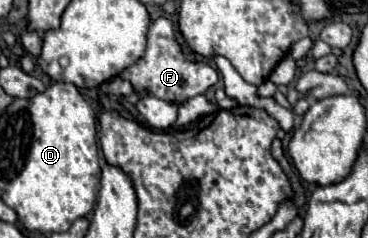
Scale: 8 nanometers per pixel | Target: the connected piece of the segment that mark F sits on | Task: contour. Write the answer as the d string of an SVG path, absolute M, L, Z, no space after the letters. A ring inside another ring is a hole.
M159 17L157 21L151 23L149 29L149 37L147 37L147 49L145 55L131 67L127 67L121 73L123 79L127 79L133 85L133 91L137 95L153 95L159 97L163 101L171 101L175 105L189 101L195 95L205 95L217 81L219 75L217 71L203 61L187 61L181 45L175 39L175 31L173 31L173 23L167 17Z

